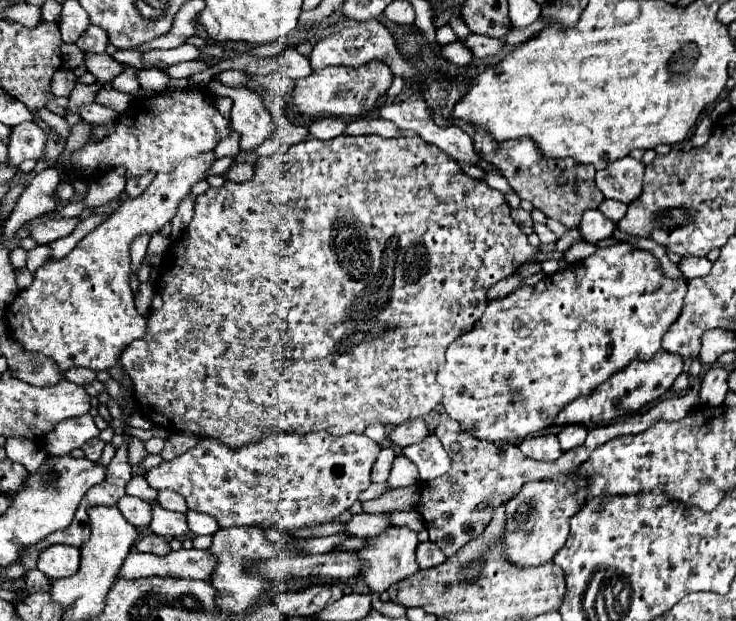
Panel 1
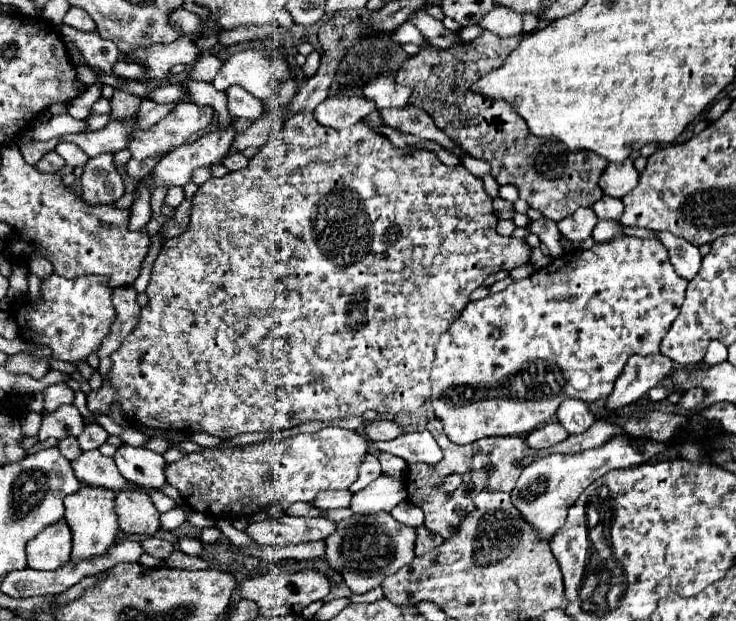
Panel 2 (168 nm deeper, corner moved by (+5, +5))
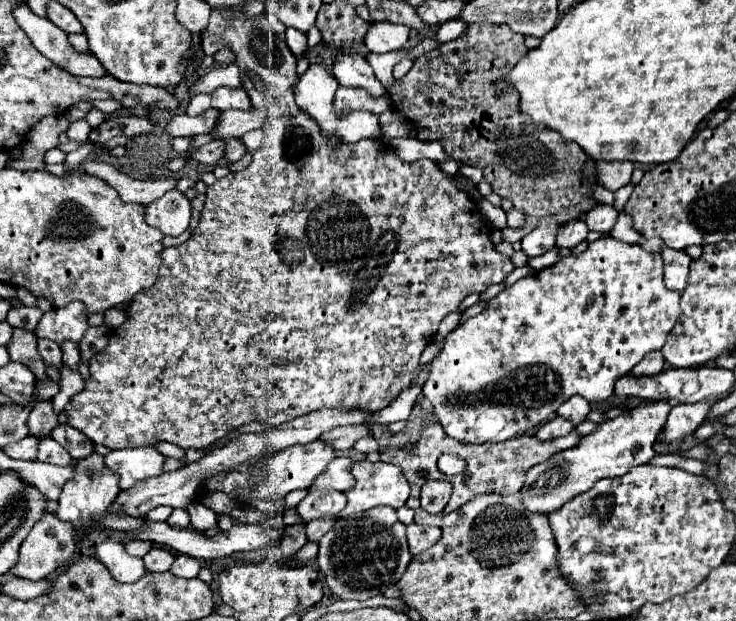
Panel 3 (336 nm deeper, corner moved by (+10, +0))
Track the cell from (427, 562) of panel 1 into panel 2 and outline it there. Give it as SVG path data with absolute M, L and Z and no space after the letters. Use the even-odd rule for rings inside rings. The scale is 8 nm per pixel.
M423 525L417 529L417 541L415 541L415 553L417 555L425 555L427 551L433 551L435 547L439 547L443 543L443 537L425 529Z

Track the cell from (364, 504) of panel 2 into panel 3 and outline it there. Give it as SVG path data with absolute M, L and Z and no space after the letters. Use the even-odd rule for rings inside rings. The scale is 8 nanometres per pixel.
M362 460L352 464L352 476L356 478L356 484L346 490L348 506L338 514L340 518L348 518L374 506L400 508L408 500L410 486L398 466Z

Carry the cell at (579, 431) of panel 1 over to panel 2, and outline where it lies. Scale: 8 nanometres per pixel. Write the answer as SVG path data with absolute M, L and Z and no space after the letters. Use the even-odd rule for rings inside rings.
M575 397L565 399L565 403L557 411L557 417L559 417L559 423L569 433L583 433L595 421L595 415L589 409L589 405L581 399L575 399Z

